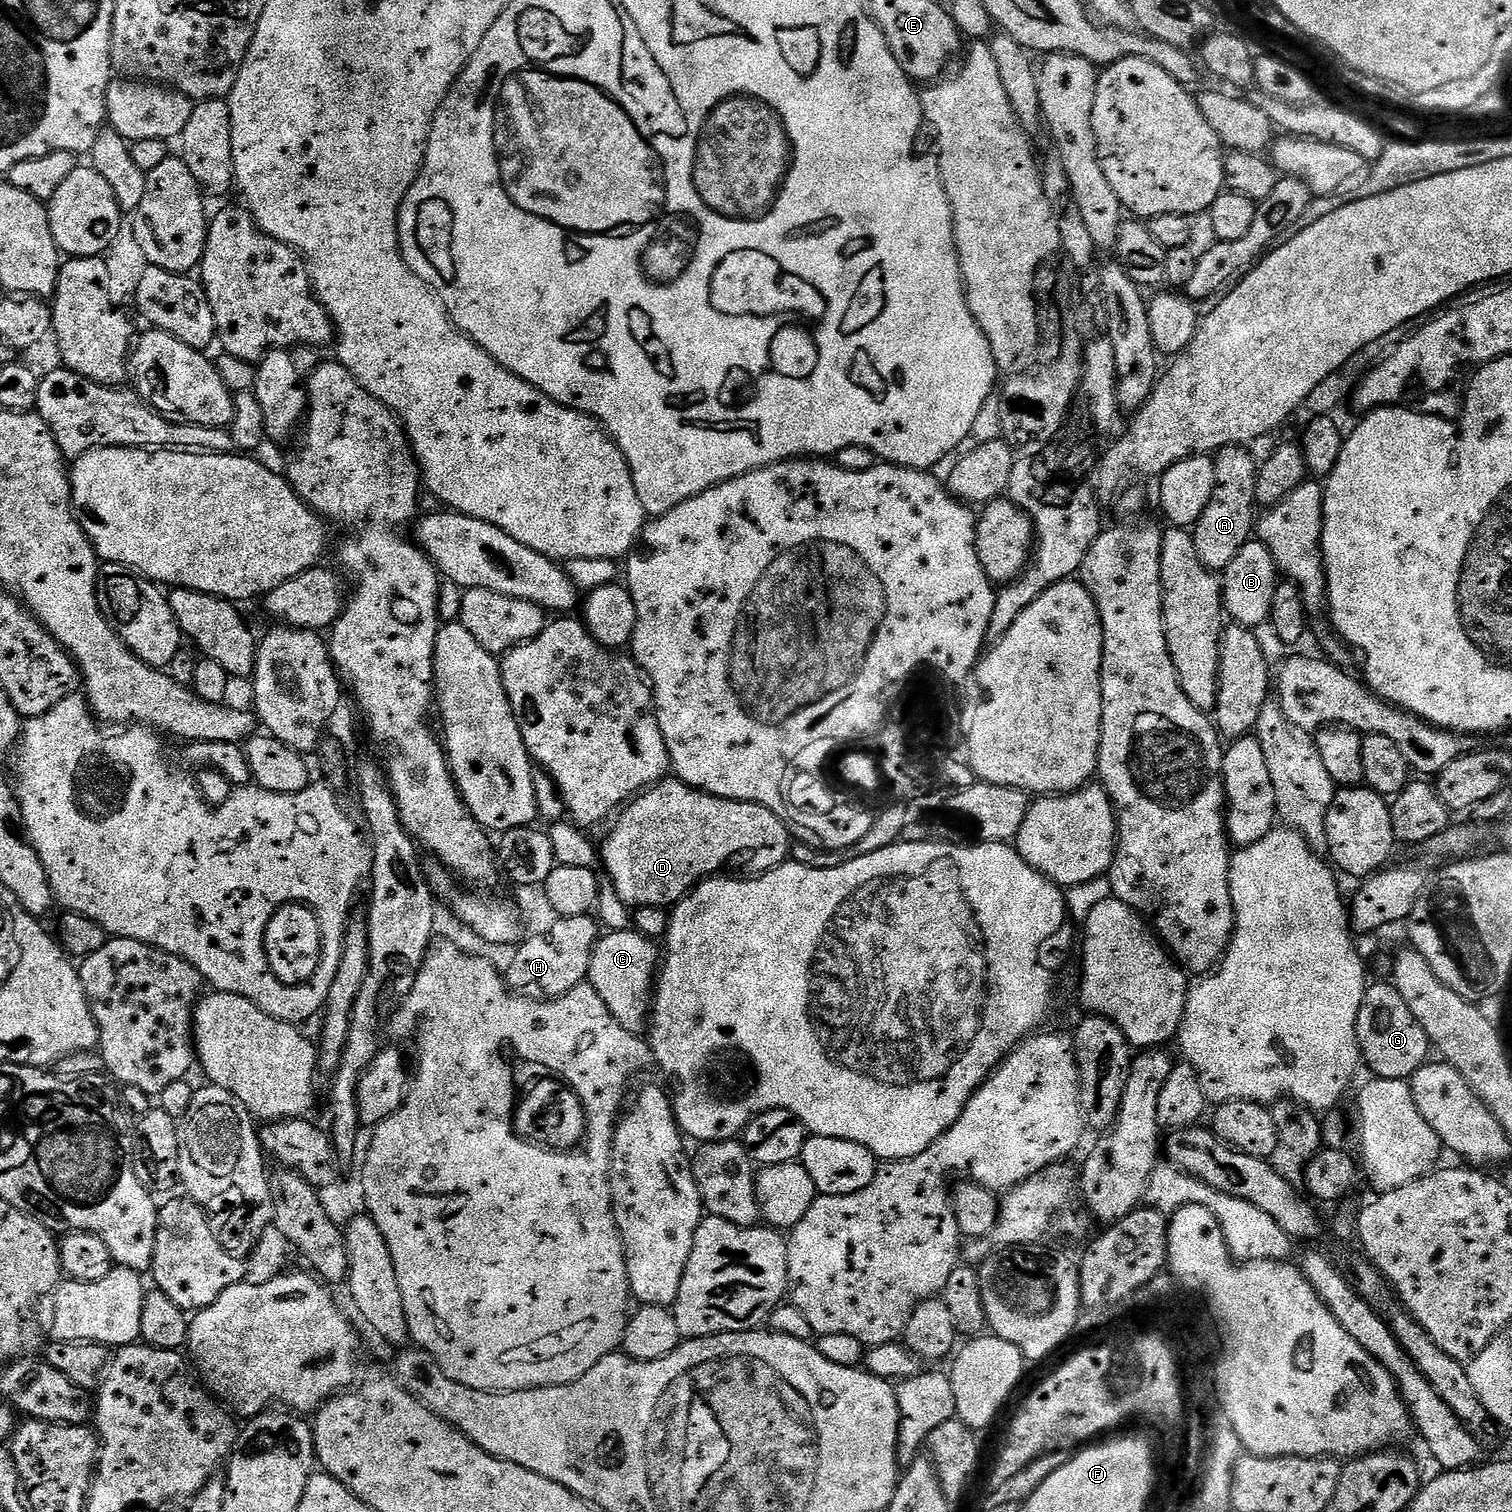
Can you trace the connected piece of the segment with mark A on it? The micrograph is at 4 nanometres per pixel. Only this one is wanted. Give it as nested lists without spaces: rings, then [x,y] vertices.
[[[1244,446],[1221,448],[1214,456],[1214,494],[1202,510],[1202,518],[1194,526],[1192,537],[1198,546],[1198,558],[1213,570],[1222,570],[1234,562],[1234,554],[1242,550],[1247,540],[1253,539],[1254,525],[1258,520],[1256,503],[1256,470],[1258,460]]]

